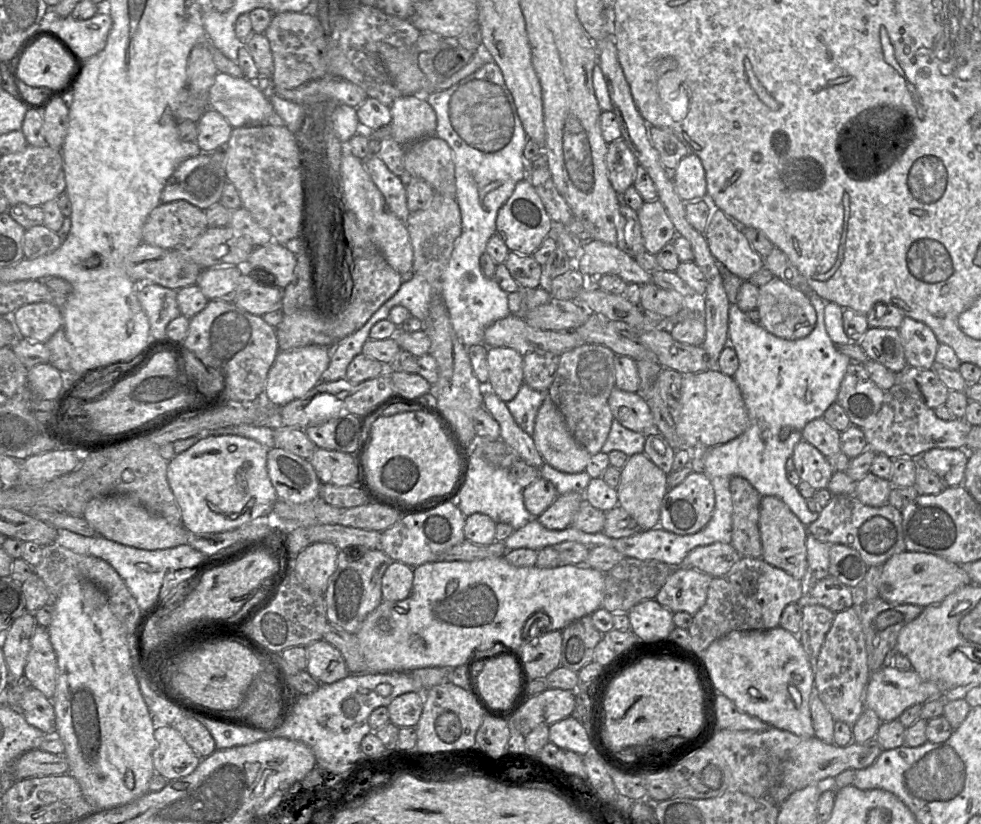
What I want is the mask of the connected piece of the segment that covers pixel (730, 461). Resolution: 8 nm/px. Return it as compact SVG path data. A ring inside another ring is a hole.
M814 290L811 292L809 299L816 310L816 326L808 336L797 340L787 340L769 333L762 326L751 322L747 316L747 312L743 312L736 304L730 304L729 345L734 348L739 359L739 367L733 378L742 393L749 415L749 426L744 433L725 444L717 445L709 449L692 451L693 455L701 455L705 465L705 475L710 480L715 493L715 508L710 521L703 529L695 534L678 535L657 526L649 530L642 530L629 537L616 539L610 538L602 532L585 533L572 526L564 530L549 530L545 528L537 518L532 518L525 526L515 530L512 535L503 542L507 551L518 548L529 548L538 551L547 546L557 545L565 541L575 541L587 546L589 549L596 546L607 546L622 553L625 557L640 560L657 560L672 568L678 568L682 565L685 557L694 548L707 546L716 542L731 544L733 505L730 492L730 480L734 476L745 478L762 497L775 496L780 498L788 505L803 525L808 526L815 522L820 513L811 512L808 509L806 499L801 496L797 487L788 481L786 476L786 462L792 456L796 444L802 440L801 431L803 428L814 419L823 417L828 407L835 402L837 403L840 385L851 360L839 352L835 344L846 345L853 341L851 341L844 331L844 309L841 306L834 302L826 302ZM783 426L790 426L796 431L785 441L781 441L778 437L779 430Z

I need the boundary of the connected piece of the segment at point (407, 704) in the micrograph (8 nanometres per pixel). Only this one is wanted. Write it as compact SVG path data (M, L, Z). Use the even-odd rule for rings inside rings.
M408 692L396 697L388 706L389 721L399 728L415 726L424 705L422 693Z

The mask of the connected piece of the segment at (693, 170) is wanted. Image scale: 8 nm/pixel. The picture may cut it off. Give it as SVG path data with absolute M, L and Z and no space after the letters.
M690 152L671 172L675 191L683 202L701 199L707 194L705 170L700 158Z

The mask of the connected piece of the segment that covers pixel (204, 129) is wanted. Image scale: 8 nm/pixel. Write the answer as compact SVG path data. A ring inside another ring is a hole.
M208 108L198 121L196 143L202 152L212 152L221 144L226 144L233 127L218 111Z

